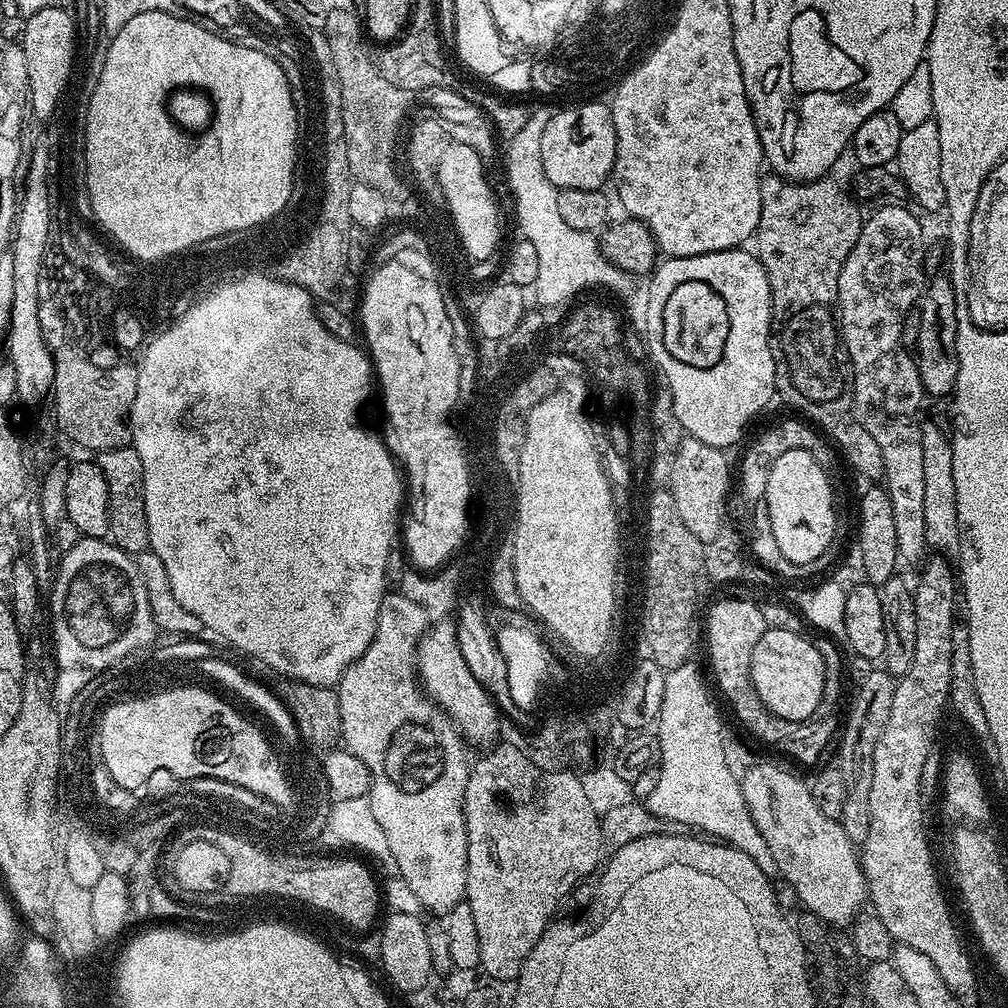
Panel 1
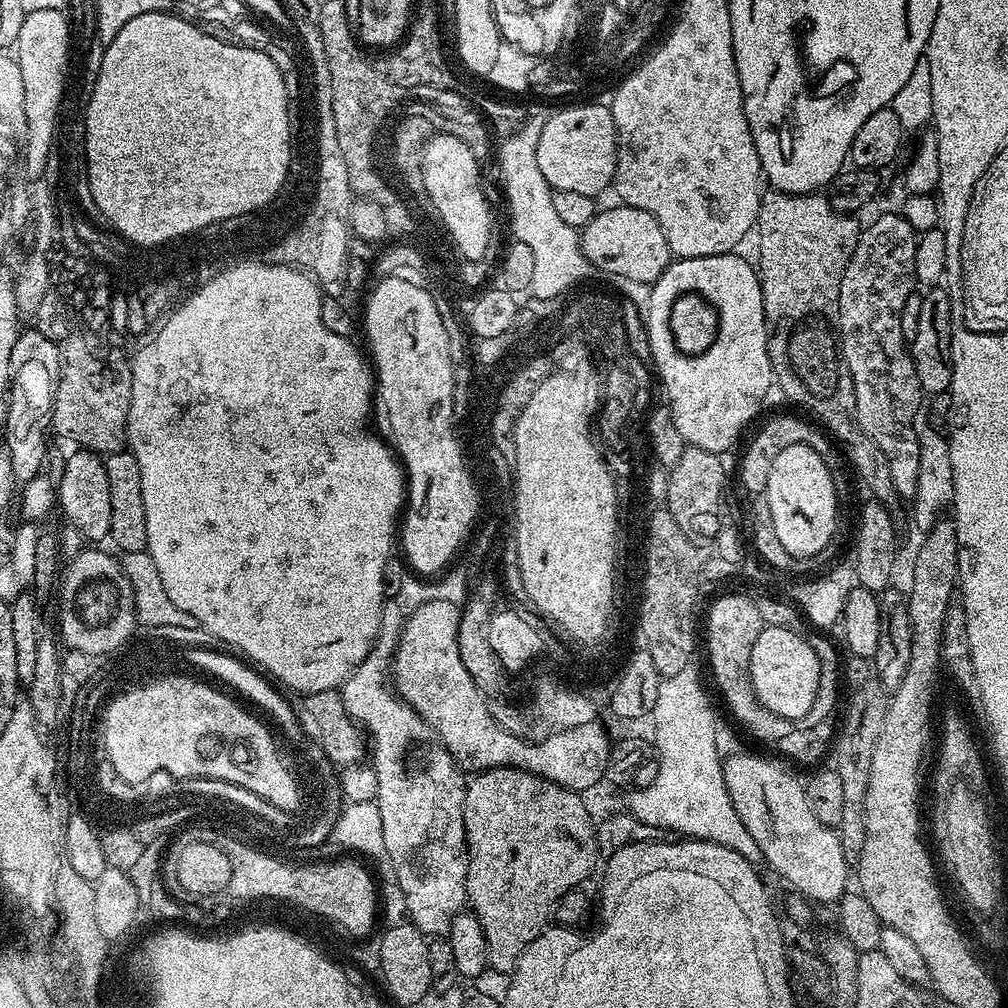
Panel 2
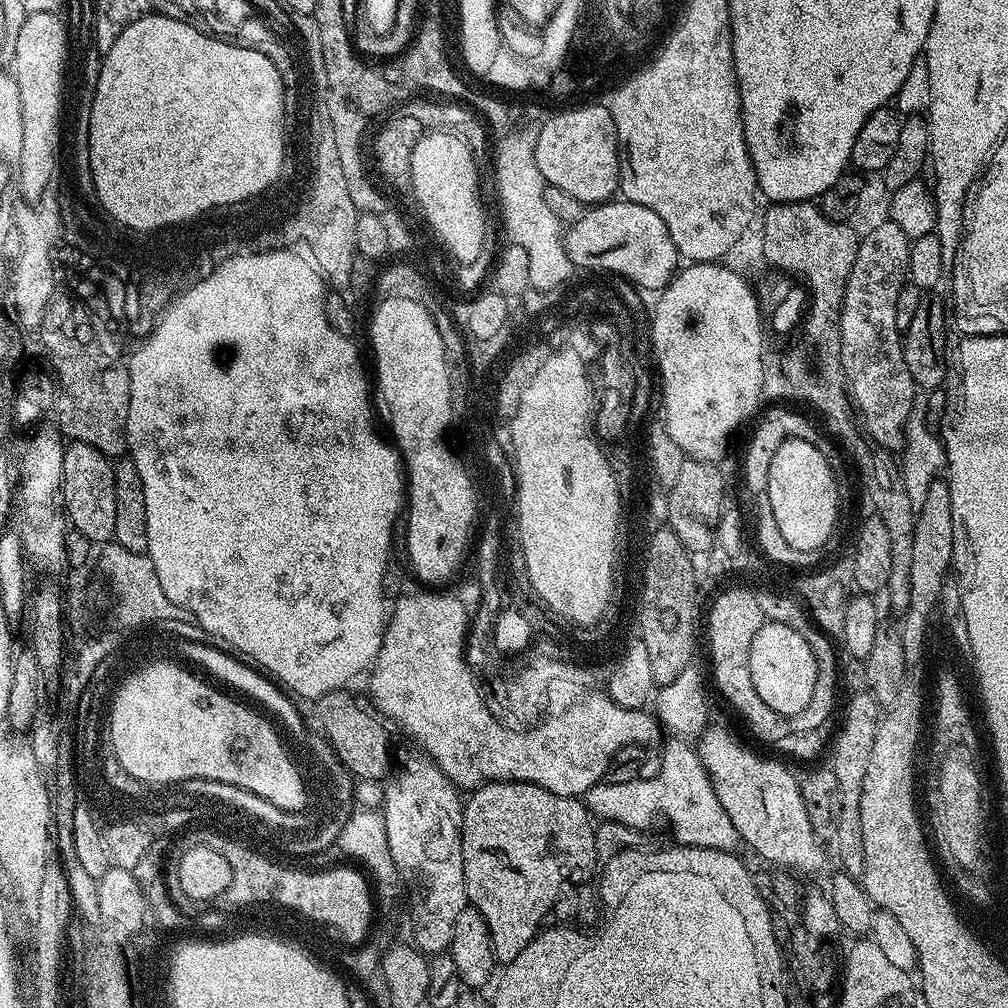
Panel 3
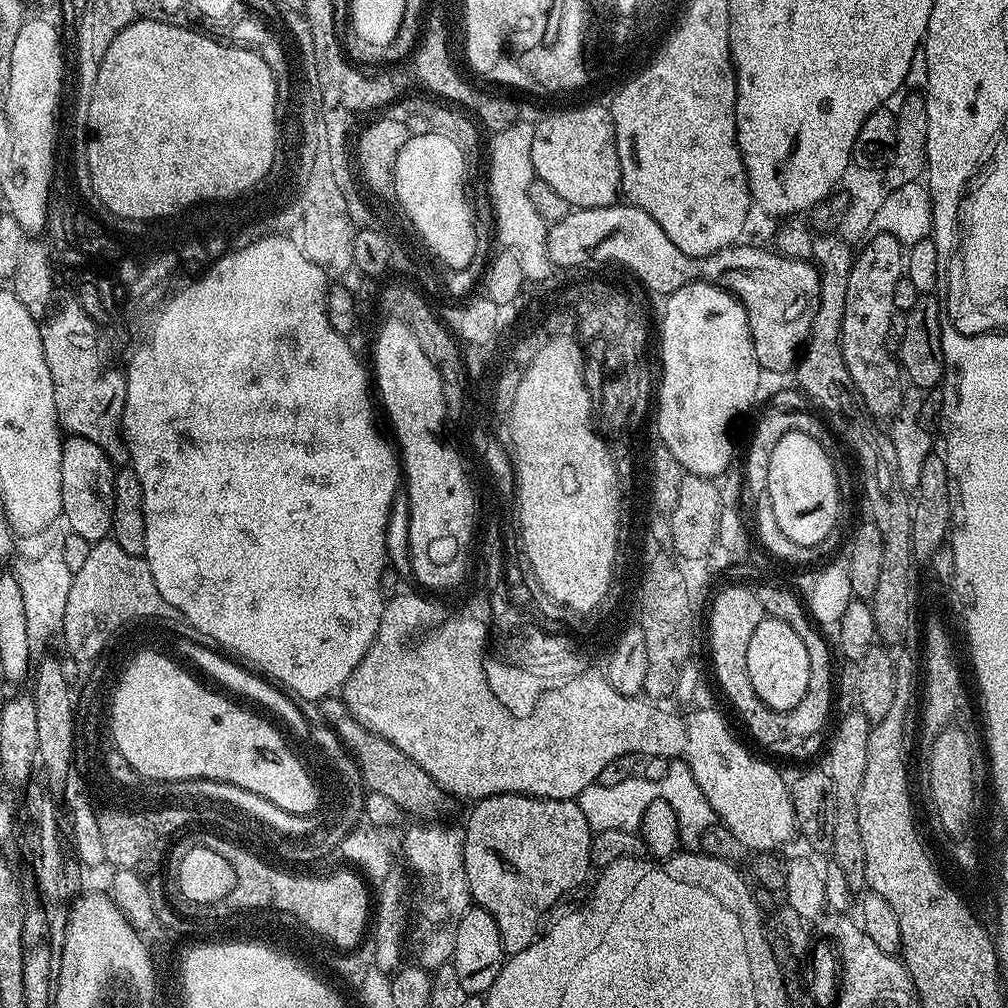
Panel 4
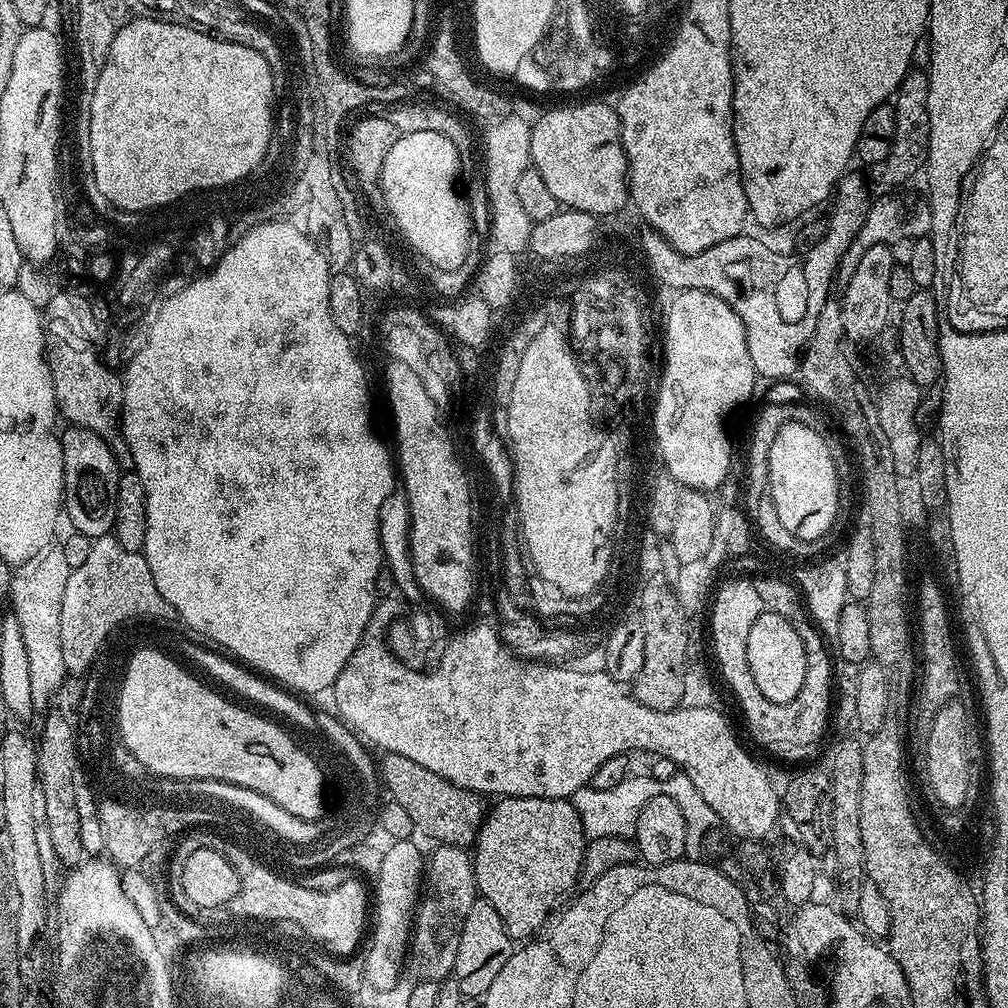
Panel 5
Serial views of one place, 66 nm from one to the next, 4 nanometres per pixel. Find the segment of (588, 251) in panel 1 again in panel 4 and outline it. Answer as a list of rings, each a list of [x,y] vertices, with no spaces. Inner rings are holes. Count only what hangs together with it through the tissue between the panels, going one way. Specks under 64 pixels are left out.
[[[512,128],[496,140],[496,148],[487,150],[488,192],[492,195],[494,222],[500,225],[500,234],[507,244],[512,244],[514,254],[522,261],[522,268],[532,273],[553,275],[554,265],[548,257],[548,225],[534,208],[530,194],[529,143],[532,128]]]

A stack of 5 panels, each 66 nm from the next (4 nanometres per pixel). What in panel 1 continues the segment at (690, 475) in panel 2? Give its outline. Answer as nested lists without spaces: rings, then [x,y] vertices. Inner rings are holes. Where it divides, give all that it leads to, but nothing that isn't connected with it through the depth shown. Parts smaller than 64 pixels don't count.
[[[685,435],[670,456],[667,487],[672,493],[674,503],[679,505],[682,522],[687,529],[692,528],[697,536],[706,540],[715,536],[721,512],[720,504],[729,507],[728,498],[733,487],[734,468],[725,456],[720,456],[723,450],[706,446],[706,442],[698,442],[698,438]]]

